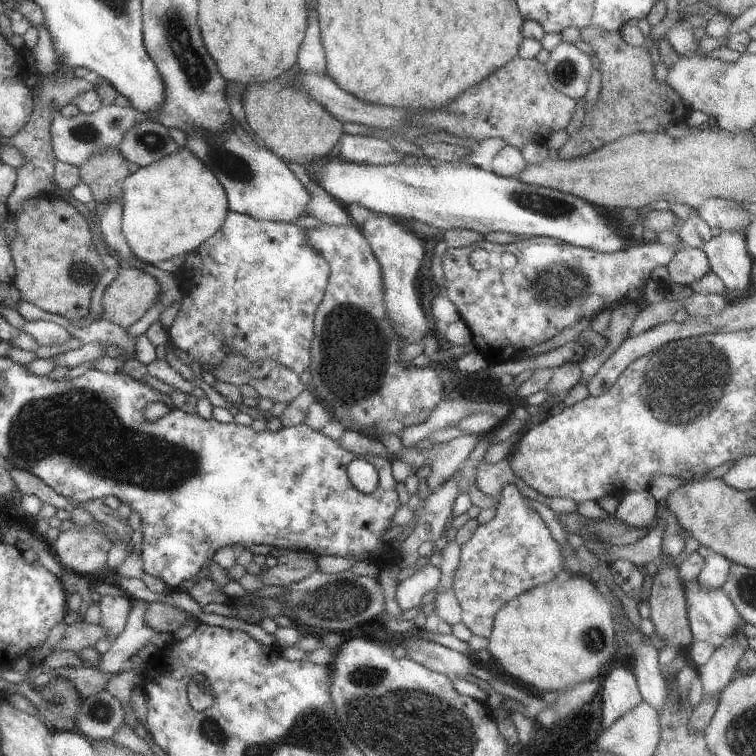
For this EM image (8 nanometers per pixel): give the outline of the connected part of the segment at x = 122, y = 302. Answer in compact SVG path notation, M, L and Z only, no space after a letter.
M121 268L101 292L101 312L93 320L107 320L127 329L147 312L160 293L157 280L137 268Z

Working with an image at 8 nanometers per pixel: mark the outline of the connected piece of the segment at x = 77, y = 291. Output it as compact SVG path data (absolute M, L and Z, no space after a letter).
M48 194L27 198L19 212L11 212L11 217L17 231L8 244L15 268L10 284L21 293L23 301L47 313L61 316L68 322L82 320L88 315L91 291L104 269L91 241L86 219L71 204Z

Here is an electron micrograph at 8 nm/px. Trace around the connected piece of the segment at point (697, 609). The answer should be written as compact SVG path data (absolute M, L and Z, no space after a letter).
M695 581L684 582L683 592L685 592L687 621L693 641L705 642L714 648L721 648L721 644L725 644L725 640L729 640L729 636L737 636L739 632L742 632L743 620L720 587L715 590L701 590Z

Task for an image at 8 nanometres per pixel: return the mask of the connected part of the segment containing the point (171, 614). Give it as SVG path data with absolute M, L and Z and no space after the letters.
M161 602L147 603L143 624L153 632L173 633L187 620L188 614Z

